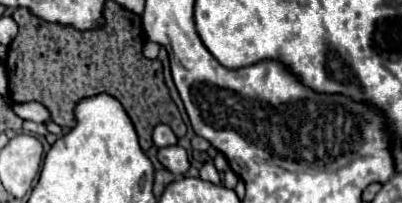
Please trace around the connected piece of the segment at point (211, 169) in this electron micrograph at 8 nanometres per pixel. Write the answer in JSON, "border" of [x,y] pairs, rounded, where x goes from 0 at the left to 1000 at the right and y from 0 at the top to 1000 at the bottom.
{"border":[[[530,793],[510,803],[510,813],[500,823],[495,862],[500,862],[500,882],[505,882],[505,892],[520,892],[520,901],[530,901],[530,911],[550,911],[550,872],[545,872],[545,852],[540,852],[540,833],[535,833]]]}

